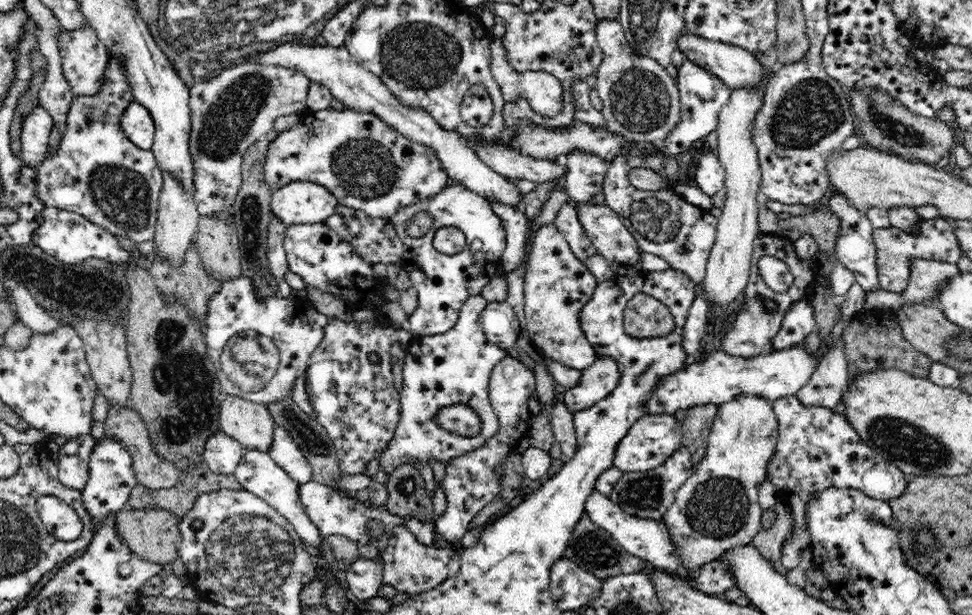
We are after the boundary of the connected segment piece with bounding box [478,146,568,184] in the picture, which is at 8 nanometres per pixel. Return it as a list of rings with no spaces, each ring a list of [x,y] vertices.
[[[480,146],[478,157],[492,170],[513,181],[524,178],[537,184],[557,183],[568,172],[563,161],[530,159],[508,147]]]

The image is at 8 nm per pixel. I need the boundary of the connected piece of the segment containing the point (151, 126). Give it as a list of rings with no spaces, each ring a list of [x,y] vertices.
[[[134,102],[123,113],[122,127],[138,148],[150,151],[155,138],[155,120],[143,104]]]

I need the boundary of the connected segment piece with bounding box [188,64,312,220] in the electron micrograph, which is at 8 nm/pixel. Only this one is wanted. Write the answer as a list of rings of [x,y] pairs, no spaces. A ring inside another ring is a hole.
[[[240,64],[221,71],[215,77],[198,80],[189,89],[192,128],[188,149],[195,164],[195,190],[192,195],[201,216],[229,216],[232,220],[232,206],[242,186],[241,168],[246,149],[264,138],[274,128],[276,119],[304,113],[311,84],[311,80],[300,71],[272,64]]]

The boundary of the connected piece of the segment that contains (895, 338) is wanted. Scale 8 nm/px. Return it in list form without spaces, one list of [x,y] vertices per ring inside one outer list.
[[[863,308],[856,316],[850,318],[850,324],[844,328],[841,340],[843,341],[842,351],[848,362],[848,388],[856,378],[862,378],[864,374],[885,369],[902,370],[911,373],[914,377],[926,379],[933,364],[928,356],[912,348],[904,339],[899,319],[893,309],[882,308],[868,313]]]

